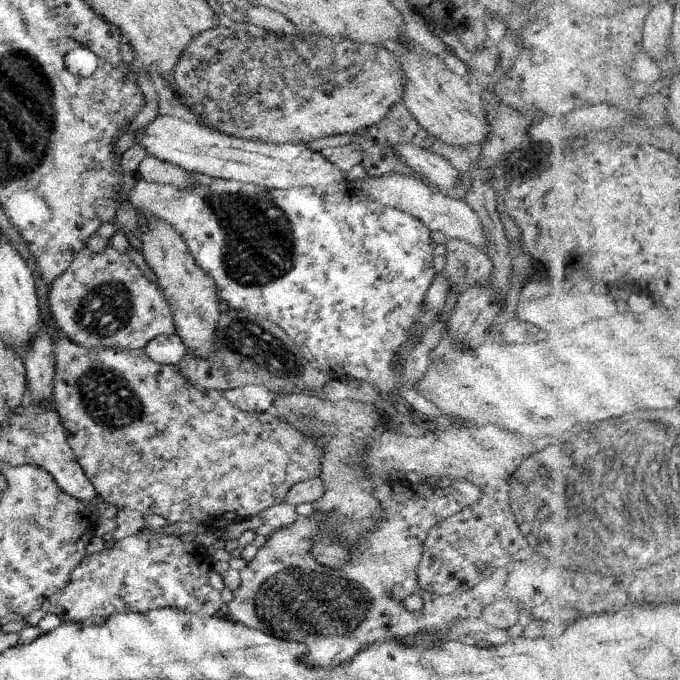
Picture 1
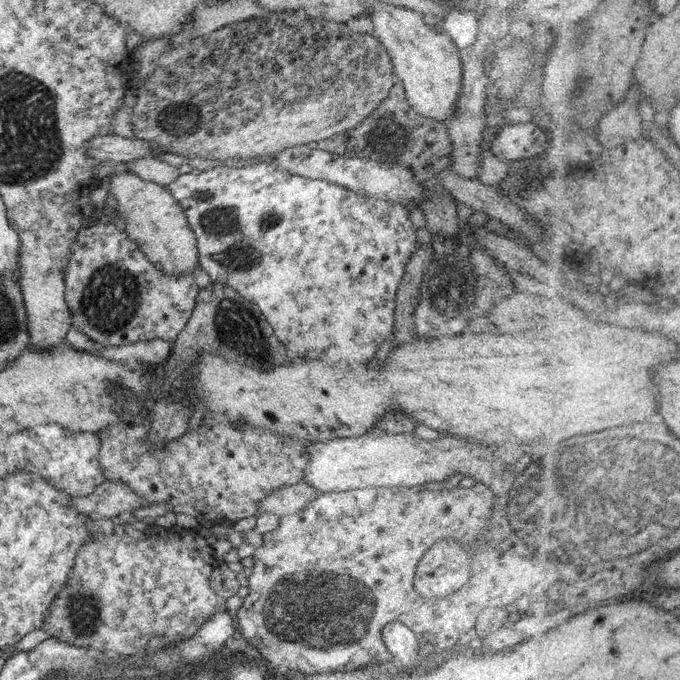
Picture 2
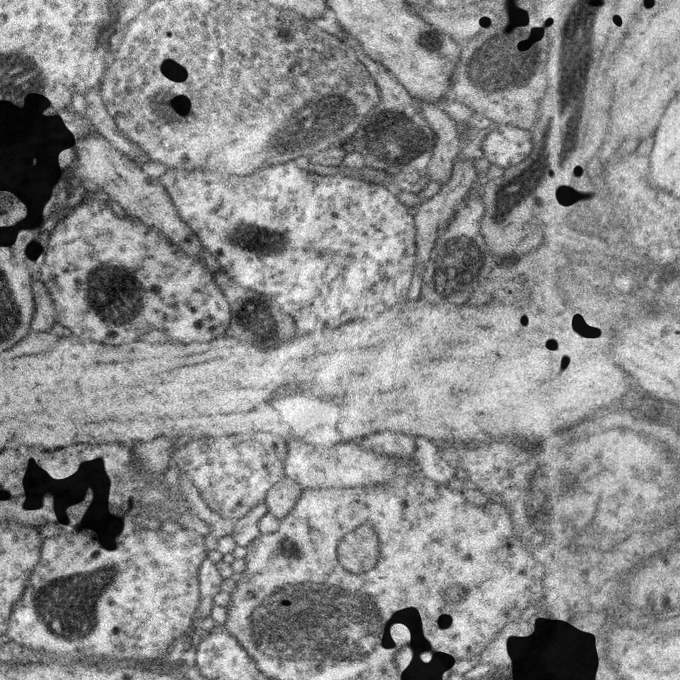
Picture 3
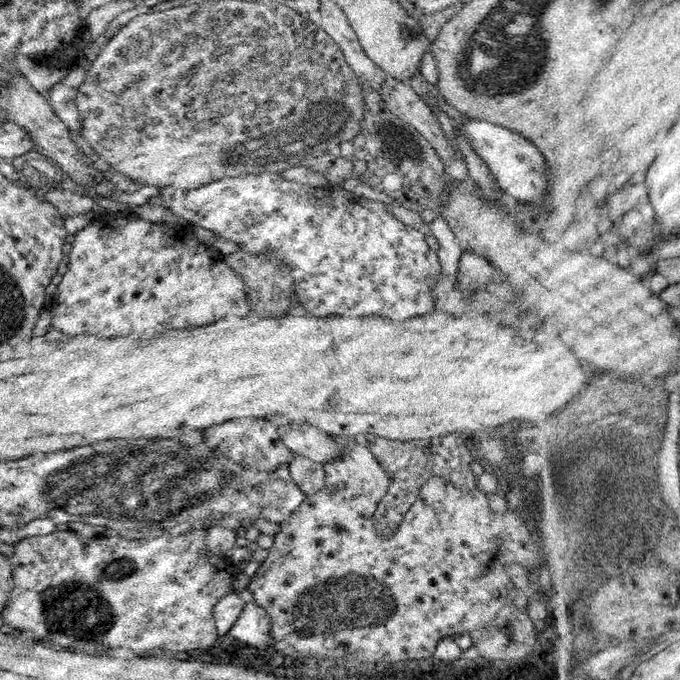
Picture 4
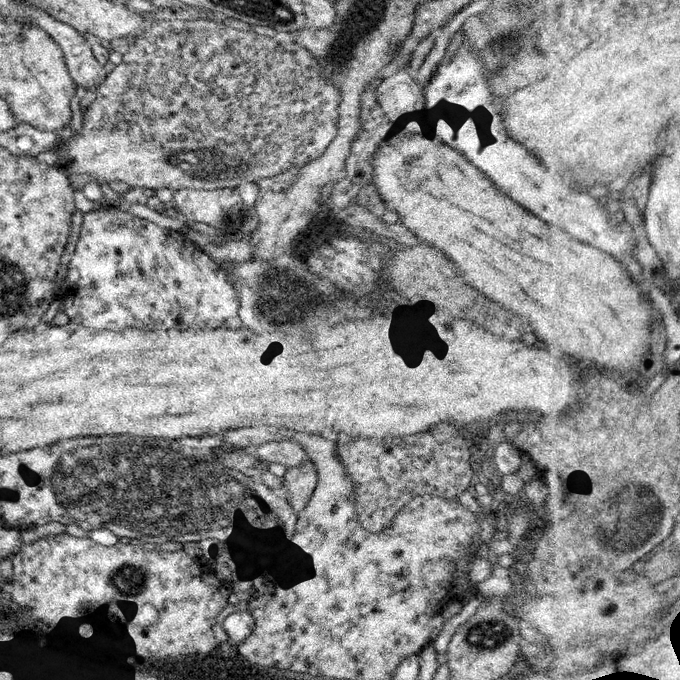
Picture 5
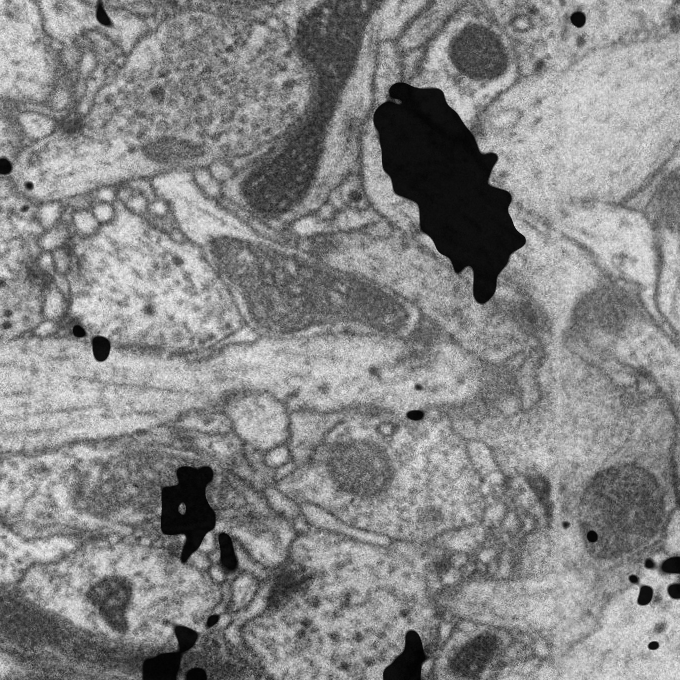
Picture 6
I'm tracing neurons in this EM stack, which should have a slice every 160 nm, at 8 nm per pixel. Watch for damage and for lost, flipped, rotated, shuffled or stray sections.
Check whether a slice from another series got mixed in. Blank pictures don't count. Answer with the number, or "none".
none

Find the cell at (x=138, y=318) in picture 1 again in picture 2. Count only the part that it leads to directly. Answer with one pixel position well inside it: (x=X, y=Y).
(x=113, y=294)

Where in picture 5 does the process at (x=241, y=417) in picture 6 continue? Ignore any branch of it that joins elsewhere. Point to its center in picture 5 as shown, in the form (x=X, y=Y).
(x=289, y=455)

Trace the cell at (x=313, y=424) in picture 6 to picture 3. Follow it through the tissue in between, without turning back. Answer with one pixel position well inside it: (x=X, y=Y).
(x=280, y=500)

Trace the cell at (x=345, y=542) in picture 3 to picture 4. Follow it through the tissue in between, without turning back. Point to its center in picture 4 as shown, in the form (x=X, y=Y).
(x=407, y=464)

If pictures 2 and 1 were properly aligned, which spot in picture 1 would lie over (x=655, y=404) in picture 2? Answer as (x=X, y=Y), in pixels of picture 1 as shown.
(x=661, y=391)

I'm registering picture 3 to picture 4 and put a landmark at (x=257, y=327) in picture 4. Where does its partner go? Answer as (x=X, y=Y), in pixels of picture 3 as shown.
(x=250, y=337)

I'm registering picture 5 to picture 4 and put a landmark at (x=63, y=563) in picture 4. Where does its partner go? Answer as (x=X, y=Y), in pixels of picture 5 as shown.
(x=76, y=563)

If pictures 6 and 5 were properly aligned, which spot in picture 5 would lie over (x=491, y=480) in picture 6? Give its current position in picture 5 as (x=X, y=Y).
(x=485, y=478)

